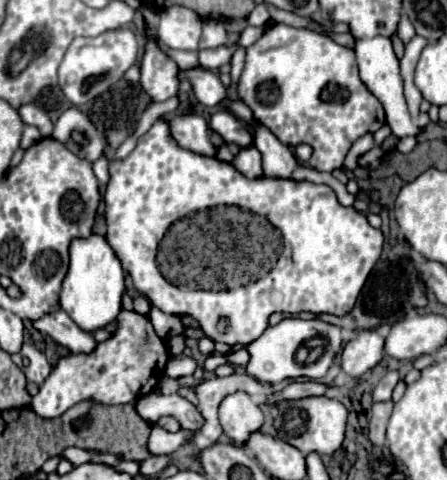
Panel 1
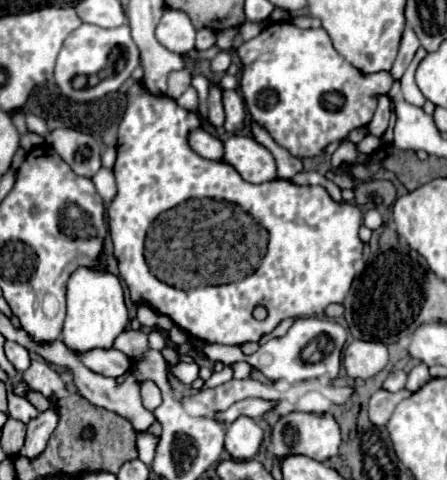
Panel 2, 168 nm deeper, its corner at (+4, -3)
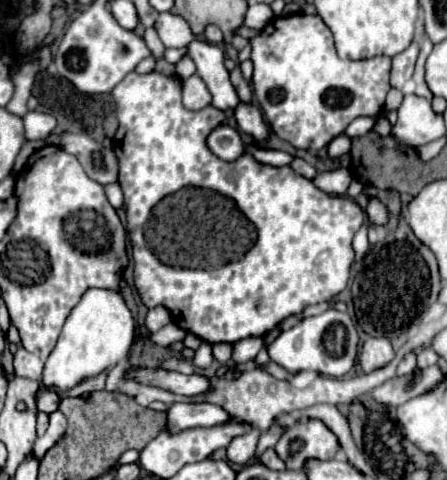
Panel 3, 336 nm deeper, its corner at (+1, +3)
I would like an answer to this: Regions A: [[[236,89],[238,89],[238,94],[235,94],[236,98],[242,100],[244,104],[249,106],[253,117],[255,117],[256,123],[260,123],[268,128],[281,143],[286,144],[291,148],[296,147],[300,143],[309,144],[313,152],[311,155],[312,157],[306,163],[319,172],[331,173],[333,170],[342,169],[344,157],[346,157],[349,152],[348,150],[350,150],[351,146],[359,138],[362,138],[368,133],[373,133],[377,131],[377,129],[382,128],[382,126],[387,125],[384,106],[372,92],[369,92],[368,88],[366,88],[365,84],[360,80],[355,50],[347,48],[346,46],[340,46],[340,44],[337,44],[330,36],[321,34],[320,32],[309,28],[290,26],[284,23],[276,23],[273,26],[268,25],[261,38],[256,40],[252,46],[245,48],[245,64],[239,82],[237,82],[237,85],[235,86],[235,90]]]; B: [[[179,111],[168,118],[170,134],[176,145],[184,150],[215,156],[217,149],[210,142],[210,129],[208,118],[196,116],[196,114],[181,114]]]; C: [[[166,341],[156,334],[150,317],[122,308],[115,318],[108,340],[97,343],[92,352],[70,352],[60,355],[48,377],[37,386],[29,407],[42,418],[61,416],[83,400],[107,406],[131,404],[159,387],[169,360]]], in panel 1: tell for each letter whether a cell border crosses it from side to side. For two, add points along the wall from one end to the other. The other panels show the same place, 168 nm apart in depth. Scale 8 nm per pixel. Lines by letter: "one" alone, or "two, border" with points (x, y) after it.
A: one
B: one
C: one

